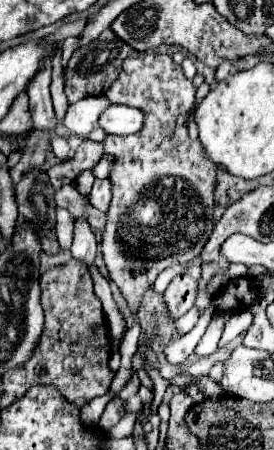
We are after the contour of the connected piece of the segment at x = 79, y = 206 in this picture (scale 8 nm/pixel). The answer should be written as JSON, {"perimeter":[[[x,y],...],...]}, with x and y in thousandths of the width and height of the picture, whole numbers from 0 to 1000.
{"perimeter":[[[255,409],[255,413],[226,413],[212,427],[204,427],[204,458],[212,462],[241,462],[277,489],[285,484],[314,484],[321,498],[343,507],[343,511],[380,511],[380,498],[387,498],[387,476],[365,476],[365,467],[350,467],[343,458],[314,453],[307,436],[285,431],[285,422]]]}

